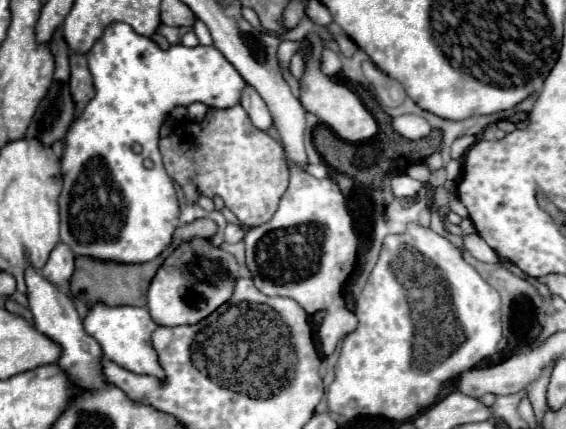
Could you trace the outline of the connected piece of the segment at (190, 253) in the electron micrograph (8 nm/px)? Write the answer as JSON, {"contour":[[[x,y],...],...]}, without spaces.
{"contour":[[[206,238],[182,242],[160,266],[148,288],[148,312],[158,326],[196,324],[210,316],[234,294],[238,262],[230,252],[212,246]]]}

